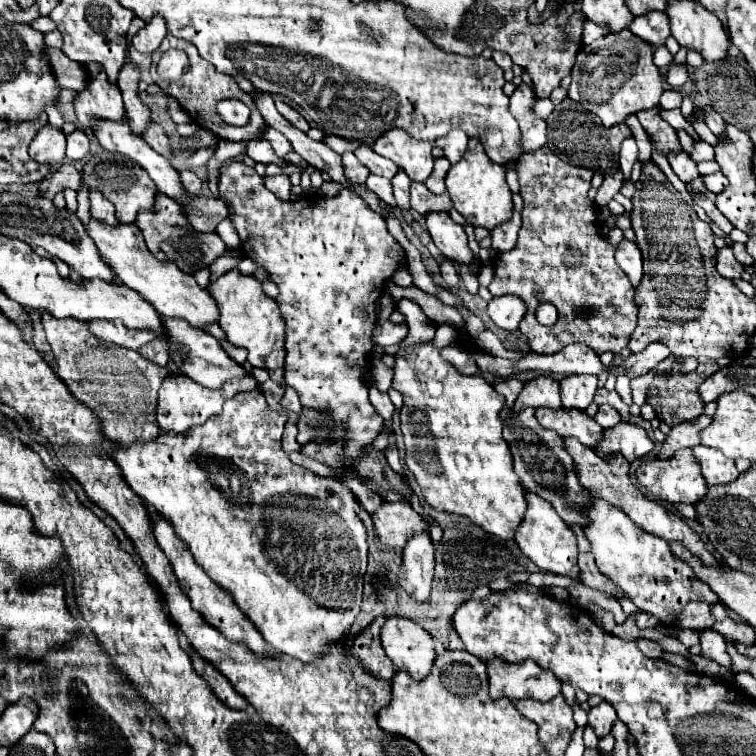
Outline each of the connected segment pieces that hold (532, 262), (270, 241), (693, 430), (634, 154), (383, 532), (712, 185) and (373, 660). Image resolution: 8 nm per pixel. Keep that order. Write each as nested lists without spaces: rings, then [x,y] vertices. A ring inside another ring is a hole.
[[[548,146],[522,154],[518,158],[516,170],[520,176],[520,194],[524,200],[524,208],[522,208],[524,226],[520,228],[520,238],[512,250],[494,254],[492,258],[494,278],[488,290],[492,292],[492,296],[516,294],[522,296],[526,304],[552,302],[558,308],[558,322],[554,326],[542,326],[536,322],[536,318],[526,318],[526,324],[520,326],[520,332],[528,338],[530,348],[538,354],[554,354],[574,342],[582,342],[590,346],[596,354],[604,354],[604,352],[618,354],[622,348],[628,346],[630,334],[636,328],[638,304],[634,300],[636,290],[632,288],[632,284],[628,284],[628,276],[616,264],[614,258],[616,246],[612,246],[606,240],[606,236],[600,232],[596,204],[588,198],[590,178],[594,172],[588,168],[562,162],[558,156],[550,152]],[[536,286],[544,288],[542,298],[534,294]]]
[[[240,160],[220,168],[218,186],[222,200],[230,204],[232,224],[240,234],[244,256],[268,270],[270,280],[280,288],[276,302],[286,322],[286,384],[298,392],[304,406],[330,406],[334,412],[334,422],[346,424],[348,428],[346,448],[342,442],[326,440],[320,444],[310,442],[302,446],[302,452],[326,466],[342,468],[342,456],[358,458],[362,448],[370,444],[384,426],[384,418],[368,400],[368,386],[364,384],[362,376],[368,376],[370,372],[368,356],[374,350],[372,328],[376,324],[376,302],[384,292],[386,280],[394,274],[398,262],[404,258],[404,252],[388,232],[386,220],[352,190],[342,190],[334,198],[282,200],[264,186],[264,178],[254,168],[244,166]]]
[[[698,416],[696,420],[690,420],[690,422],[682,422],[682,424],[672,426],[670,434],[666,436],[664,450],[678,452],[680,448],[694,448],[694,446],[698,446],[700,444],[698,432],[702,428],[706,428],[708,424],[710,424],[710,418],[708,416]]]
[[[628,136],[622,142],[622,150],[620,150],[620,168],[624,174],[624,184],[630,180],[632,174],[632,166],[638,162],[638,144],[634,140],[634,136]]]
[[[384,502],[374,512],[372,520],[378,540],[388,548],[404,548],[416,532],[430,532],[430,524],[410,506],[410,502]]]
[[[722,172],[708,174],[708,176],[702,176],[702,178],[704,178],[704,186],[708,186],[708,190],[714,192],[714,194],[724,192],[726,186],[728,186],[728,178],[726,178]]]
[[[384,616],[376,618],[370,626],[366,626],[360,634],[352,636],[350,652],[360,658],[360,662],[378,678],[390,680],[394,676],[394,664],[388,660],[382,644],[380,644],[380,628],[384,624]]]

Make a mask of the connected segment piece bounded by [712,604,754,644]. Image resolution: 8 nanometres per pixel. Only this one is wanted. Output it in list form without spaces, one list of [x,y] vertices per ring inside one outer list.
[[[714,604],[712,606],[712,614],[716,618],[714,630],[718,630],[726,640],[730,640],[730,642],[744,642],[744,644],[752,644],[754,642],[752,626],[748,622],[732,620],[728,616],[724,604]]]

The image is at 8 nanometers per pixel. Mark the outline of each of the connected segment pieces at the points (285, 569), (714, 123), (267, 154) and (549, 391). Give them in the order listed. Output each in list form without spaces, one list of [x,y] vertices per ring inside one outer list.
[[[260,390],[252,392],[240,392],[232,400],[228,400],[222,408],[220,414],[208,418],[204,424],[190,428],[188,432],[164,432],[156,442],[142,442],[142,444],[130,444],[130,446],[118,446],[118,454],[114,460],[118,460],[122,474],[132,486],[132,490],[152,508],[156,510],[164,520],[168,520],[180,536],[188,550],[192,552],[194,560],[204,568],[204,572],[222,588],[226,590],[236,606],[248,616],[248,620],[256,626],[256,630],[262,634],[266,644],[274,652],[282,652],[288,656],[294,656],[302,662],[312,662],[314,656],[326,652],[328,642],[336,642],[342,636],[350,632],[350,624],[354,622],[356,614],[360,612],[360,602],[362,602],[362,584],[364,584],[364,572],[368,566],[368,530],[362,522],[362,518],[356,512],[358,498],[354,492],[342,484],[342,482],[333,479],[322,478],[311,471],[302,467],[293,465],[288,458],[288,454],[282,450],[282,432],[284,432],[286,416],[276,414],[268,404],[266,398]]]
[[[704,108],[704,114],[706,114],[706,124],[708,124],[708,128],[716,134],[716,136],[722,136],[722,132],[726,130],[726,122],[724,122],[724,118],[718,114],[718,112],[714,112],[712,108]]]
[[[250,140],[246,146],[246,154],[250,158],[254,158],[256,162],[266,162],[266,164],[276,164],[282,168],[288,166],[290,163],[278,158],[272,150],[272,146],[266,140]]]
[[[536,376],[532,380],[524,382],[522,392],[516,398],[516,412],[532,406],[548,406],[548,408],[560,408],[560,384],[558,380],[550,376]]]

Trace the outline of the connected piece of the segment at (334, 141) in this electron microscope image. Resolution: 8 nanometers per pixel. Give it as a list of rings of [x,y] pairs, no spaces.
[[[326,134],[322,142],[328,144],[336,154],[344,154],[344,152],[348,152],[348,150],[350,150],[350,152],[356,150],[356,142],[346,140],[346,138],[336,138],[336,134]]]

